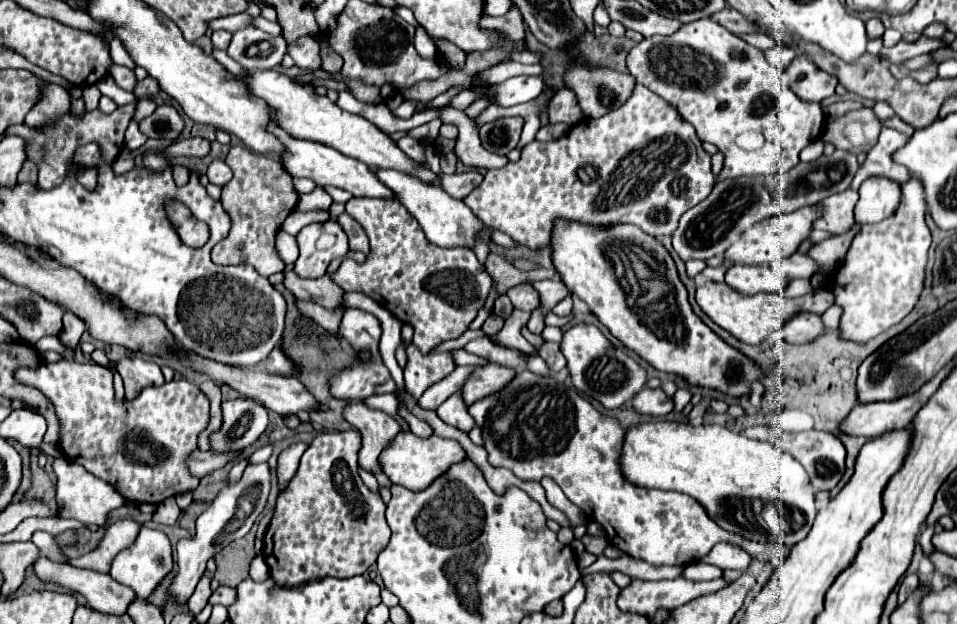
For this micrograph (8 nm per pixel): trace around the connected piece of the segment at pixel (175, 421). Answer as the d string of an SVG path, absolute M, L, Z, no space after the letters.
M43 362L37 370L23 368L17 370L15 376L23 384L39 388L53 402L61 420L59 446L63 454L69 460L85 466L97 478L111 484L123 498L139 504L161 504L171 496L179 496L197 488L199 480L187 472L185 460L197 448L197 436L209 422L209 400L193 382L173 380L165 382L163 386L149 386L135 400L117 402L113 394L113 372L93 362Z

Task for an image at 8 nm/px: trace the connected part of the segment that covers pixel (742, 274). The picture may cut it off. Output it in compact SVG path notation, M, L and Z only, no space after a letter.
M745 264L731 266L725 274L725 282L741 294L783 292L787 286L787 278L779 276L769 266L745 266Z

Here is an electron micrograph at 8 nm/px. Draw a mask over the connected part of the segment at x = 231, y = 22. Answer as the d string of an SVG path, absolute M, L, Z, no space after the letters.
M245 12L243 14L233 14L233 16L227 16L227 18L217 18L213 20L209 26L213 30L229 30L229 32L237 32L241 28L247 28L251 22L251 16L247 16Z

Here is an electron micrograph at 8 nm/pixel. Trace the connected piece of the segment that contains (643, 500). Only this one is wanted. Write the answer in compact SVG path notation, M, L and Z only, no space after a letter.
M521 370L515 374L515 380L507 384L507 388L501 388L499 392L493 392L493 396L485 396L483 400L477 400L477 404L469 404L469 412L483 432L485 450L489 454L487 460L491 466L509 468L521 480L539 482L543 476L553 478L561 486L565 496L577 508L581 508L587 520L593 520L603 526L609 544L617 546L621 552L637 560L645 560L653 566L691 564L707 556L709 550L723 540L739 544L757 560L771 560L765 554L765 544L743 540L741 536L735 536L719 528L707 516L705 508L691 496L665 492L665 490L645 490L629 484L621 476L621 468L617 462L625 430L613 418L599 414L585 398L581 398L575 392L575 388L565 386L555 376L539 376L529 370Z

